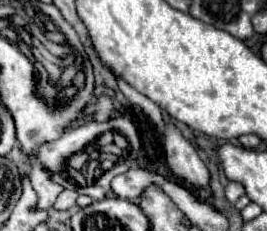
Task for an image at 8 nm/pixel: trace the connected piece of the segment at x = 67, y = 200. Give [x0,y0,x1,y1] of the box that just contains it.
[53,190,79,210]

